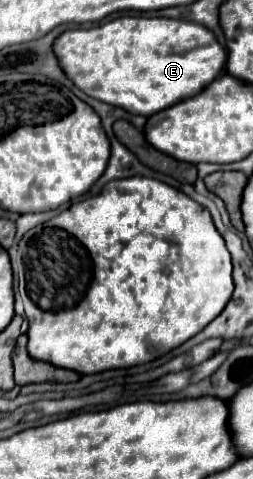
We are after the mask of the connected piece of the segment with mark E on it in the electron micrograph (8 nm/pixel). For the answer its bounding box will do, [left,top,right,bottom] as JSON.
[52,17,226,117]

